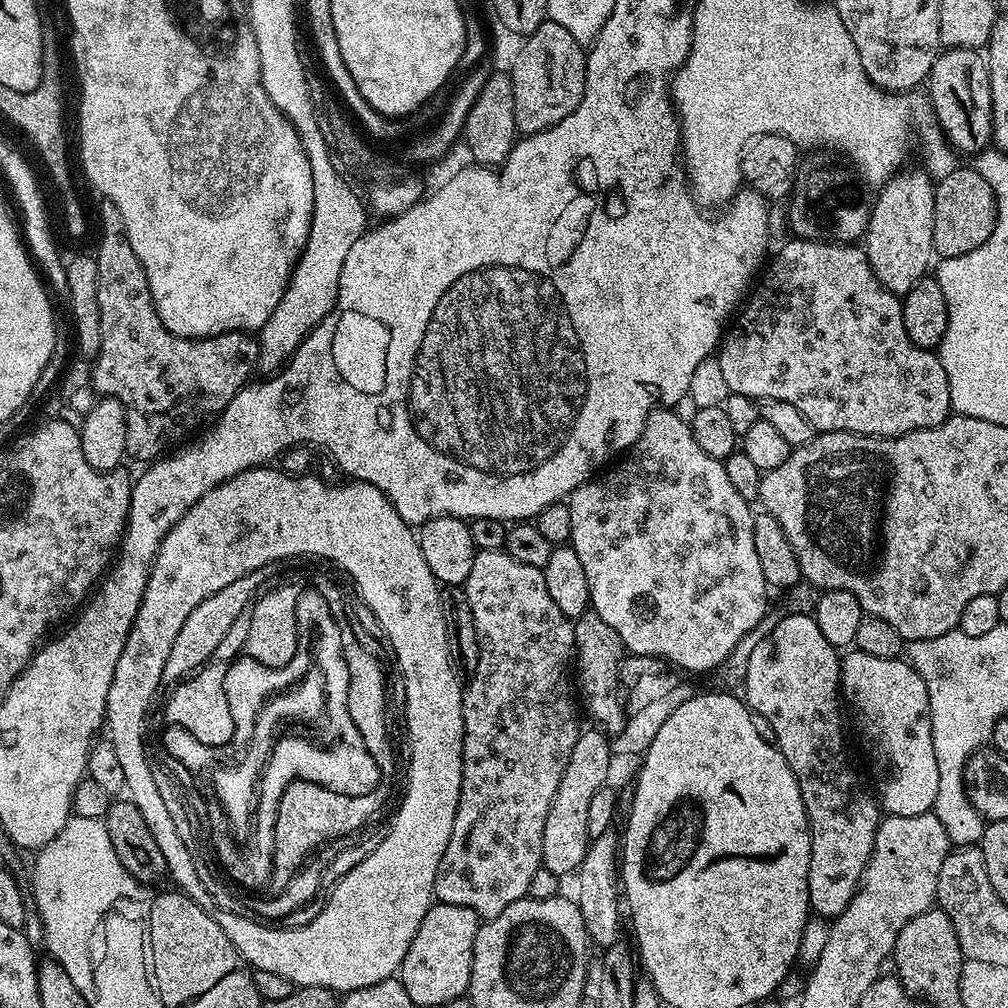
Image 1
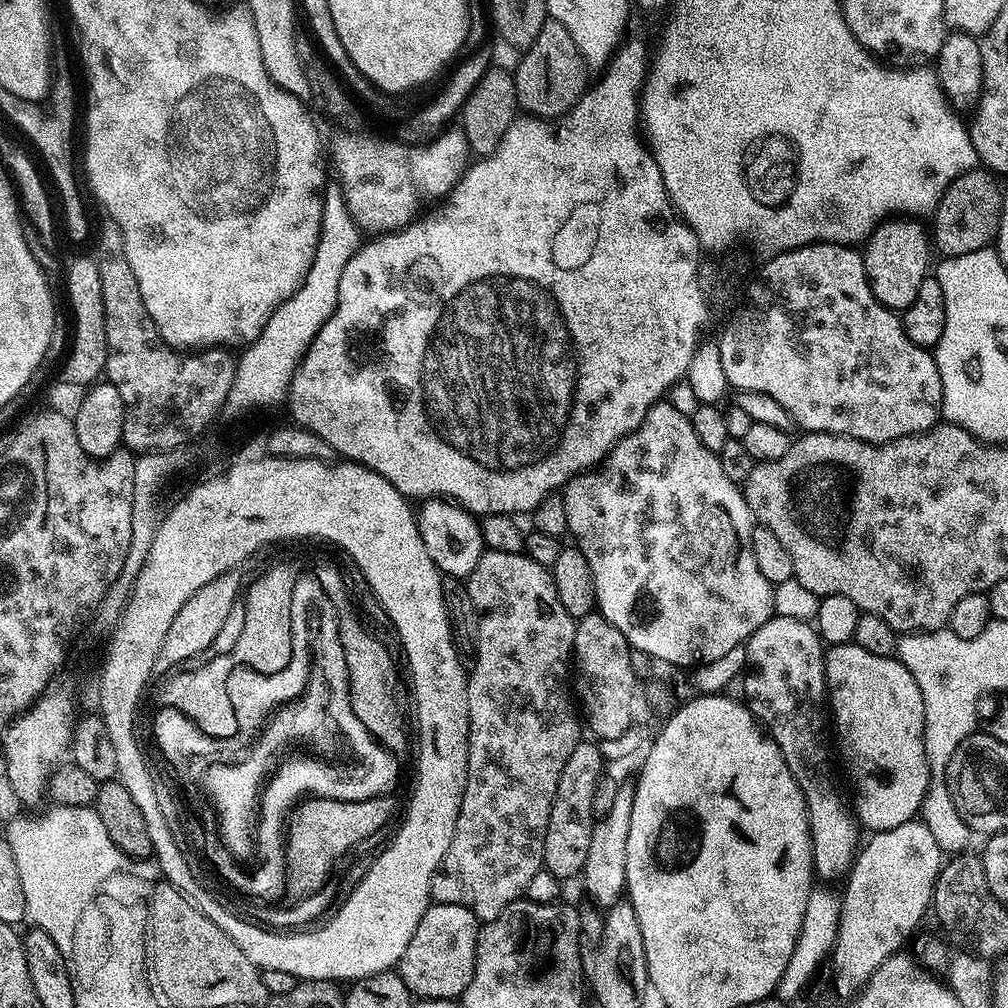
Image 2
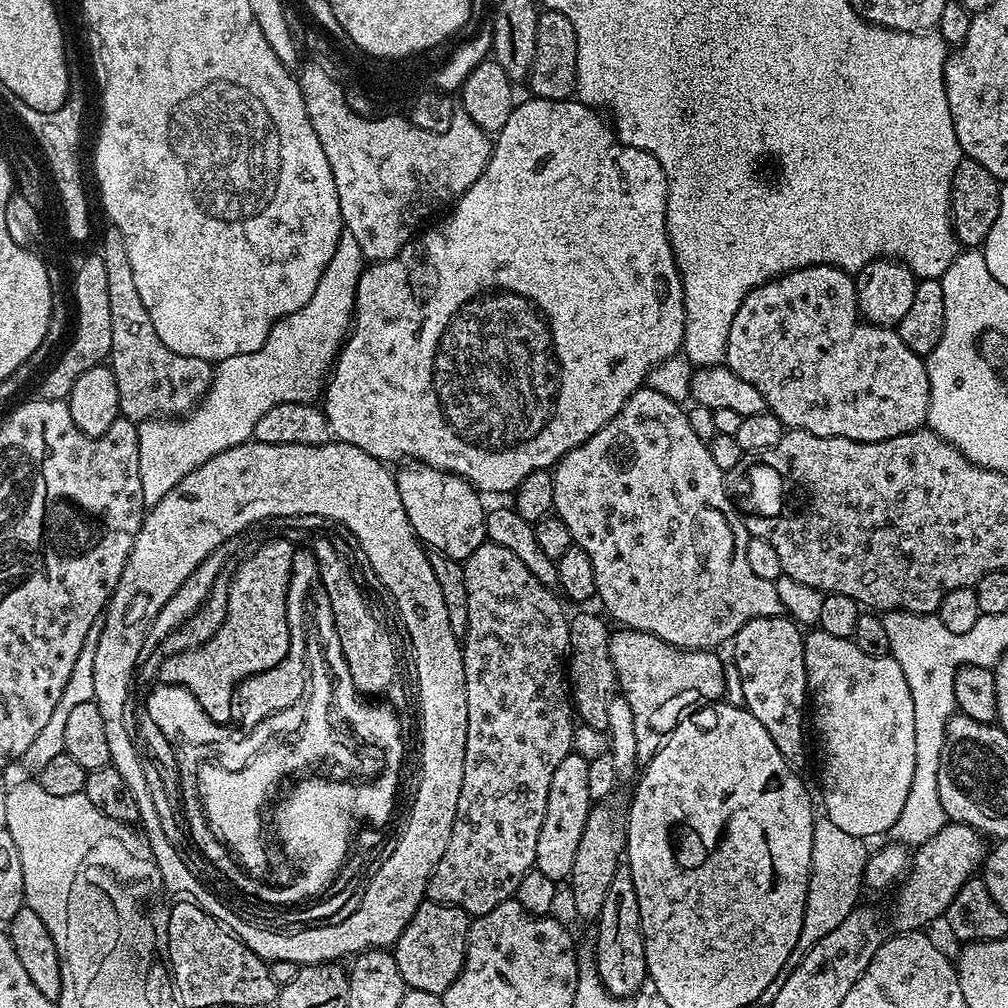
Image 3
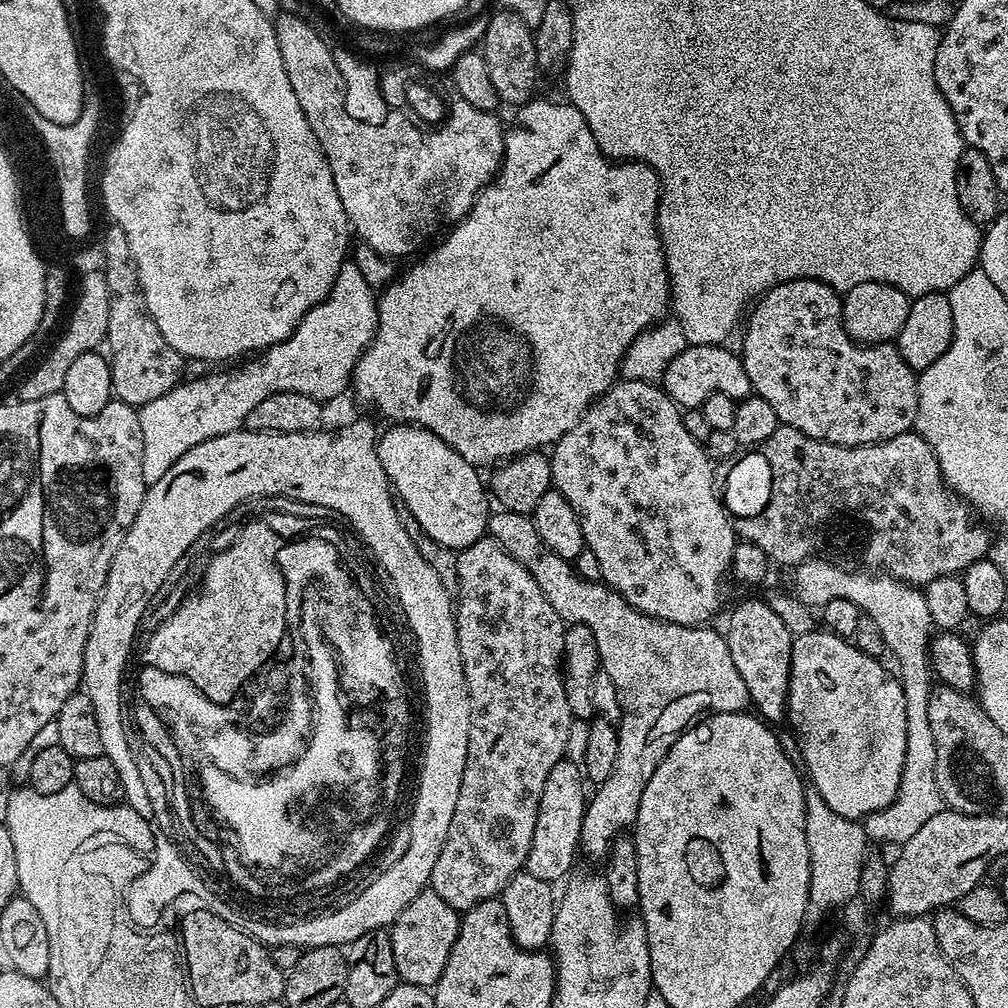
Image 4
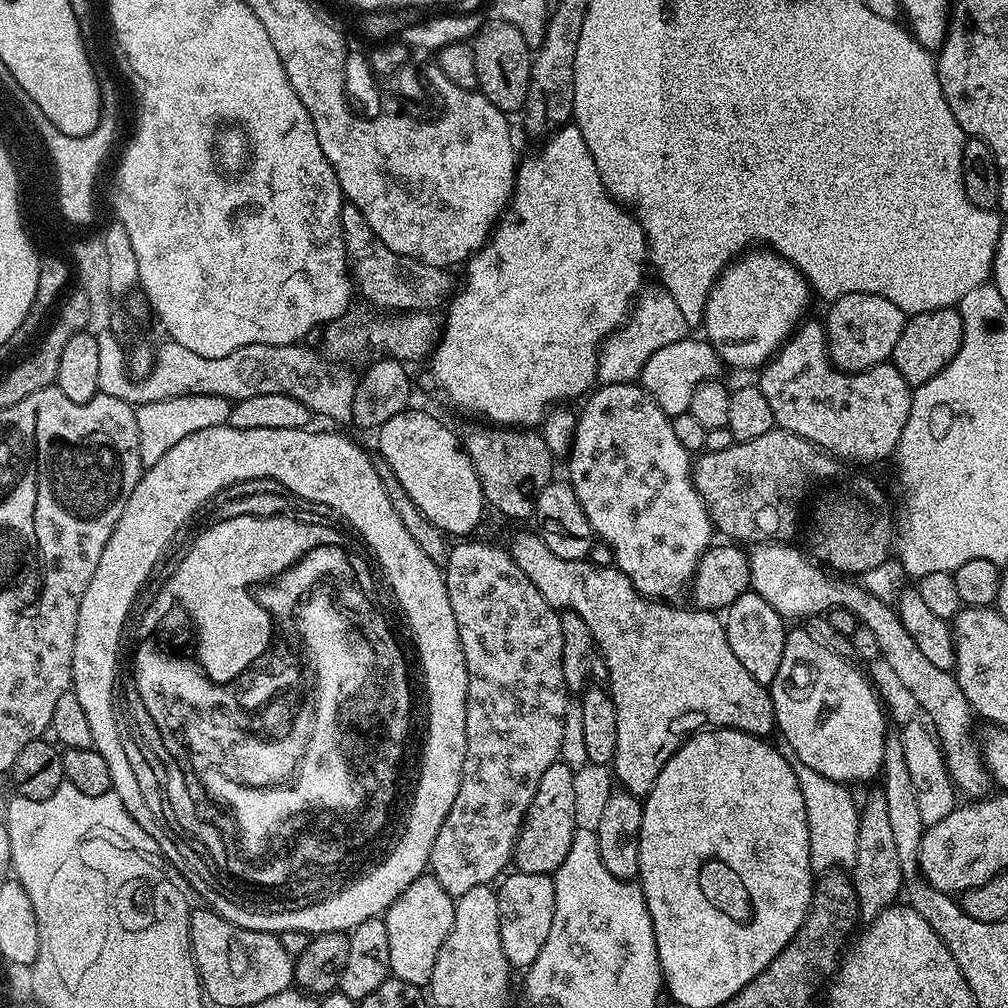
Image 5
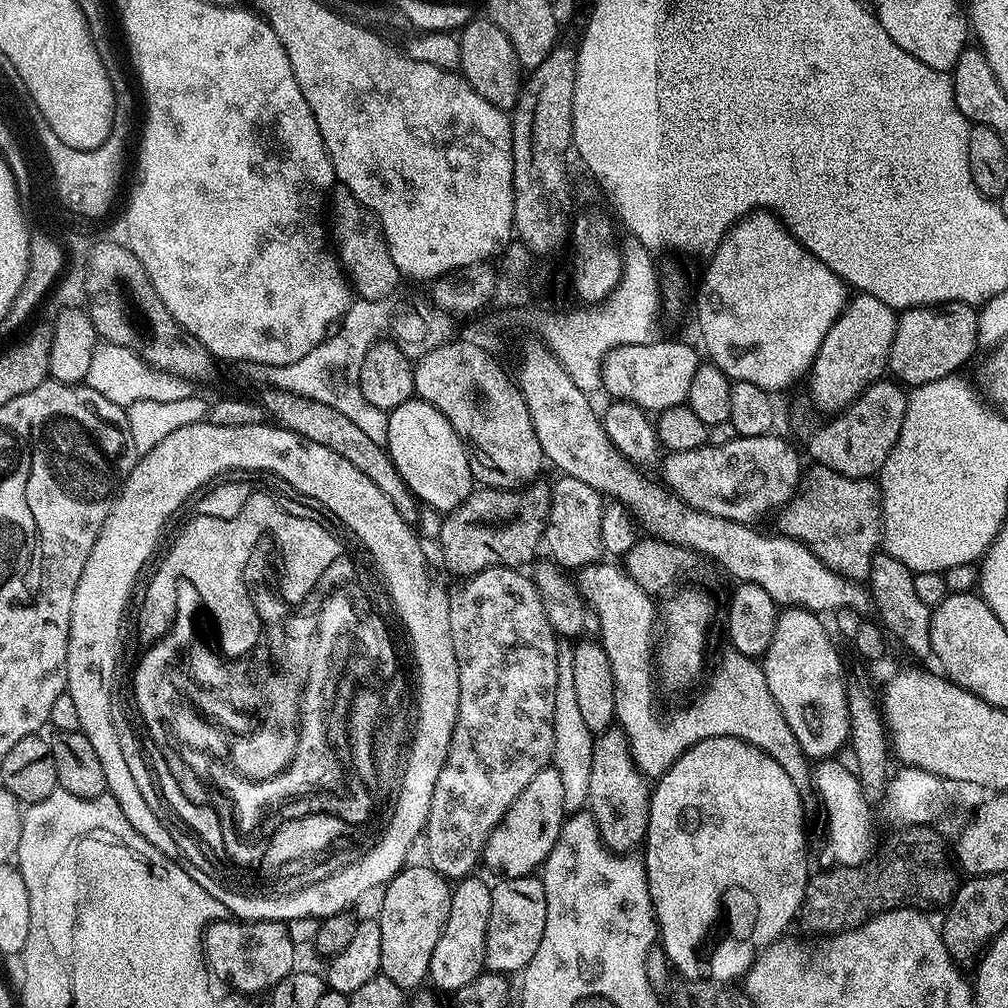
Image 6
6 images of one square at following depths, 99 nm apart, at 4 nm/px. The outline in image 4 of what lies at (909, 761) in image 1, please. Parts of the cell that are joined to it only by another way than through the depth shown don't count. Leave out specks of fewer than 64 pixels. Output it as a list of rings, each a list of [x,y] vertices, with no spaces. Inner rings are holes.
[[[827,630],[804,632],[801,636],[795,637],[792,642],[786,724],[799,744],[801,757],[804,760],[803,767],[806,769],[806,776],[811,787],[816,788],[818,794],[825,800],[826,806],[834,814],[851,822],[860,822],[867,817],[875,816],[876,813],[883,812],[885,808],[893,804],[898,794],[898,786],[902,778],[902,766],[906,758],[906,698],[904,697],[904,689],[900,687],[899,679],[893,673],[891,676],[880,663],[881,661],[877,657],[862,654],[862,650],[858,650],[851,639],[835,636]]]

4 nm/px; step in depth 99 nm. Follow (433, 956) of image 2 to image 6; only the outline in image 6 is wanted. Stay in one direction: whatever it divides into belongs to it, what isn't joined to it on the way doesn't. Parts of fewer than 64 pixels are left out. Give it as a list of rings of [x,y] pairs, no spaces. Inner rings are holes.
[[[409,863],[392,881],[384,885],[378,919],[382,930],[381,973],[405,990],[416,988],[428,980],[430,954],[438,946],[438,938],[450,914],[453,885],[427,863]]]

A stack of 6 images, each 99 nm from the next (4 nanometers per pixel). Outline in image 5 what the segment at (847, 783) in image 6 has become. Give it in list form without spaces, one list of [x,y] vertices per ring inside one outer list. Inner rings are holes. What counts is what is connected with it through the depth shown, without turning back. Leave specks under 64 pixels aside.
[[[775,733],[772,738],[773,747],[776,747],[782,758],[790,765],[794,776],[798,779],[799,790],[806,805],[807,830],[810,834],[810,862],[813,871],[829,871],[838,867],[853,865],[857,856],[857,826],[859,824],[859,807],[845,785],[823,778],[816,770],[802,762],[794,746],[787,741],[786,736]]]

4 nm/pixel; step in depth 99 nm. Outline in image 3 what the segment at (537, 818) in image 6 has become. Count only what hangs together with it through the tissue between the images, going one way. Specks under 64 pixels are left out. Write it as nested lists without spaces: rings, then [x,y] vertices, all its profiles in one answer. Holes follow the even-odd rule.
[[[576,752],[558,762],[554,778],[550,782],[550,798],[546,798],[546,818],[542,818],[542,830],[538,830],[538,850],[535,871],[557,882],[567,881],[572,875],[574,854],[578,854],[578,842],[582,842],[582,830],[586,830],[588,811],[593,806],[590,790],[586,790],[588,761]]]

